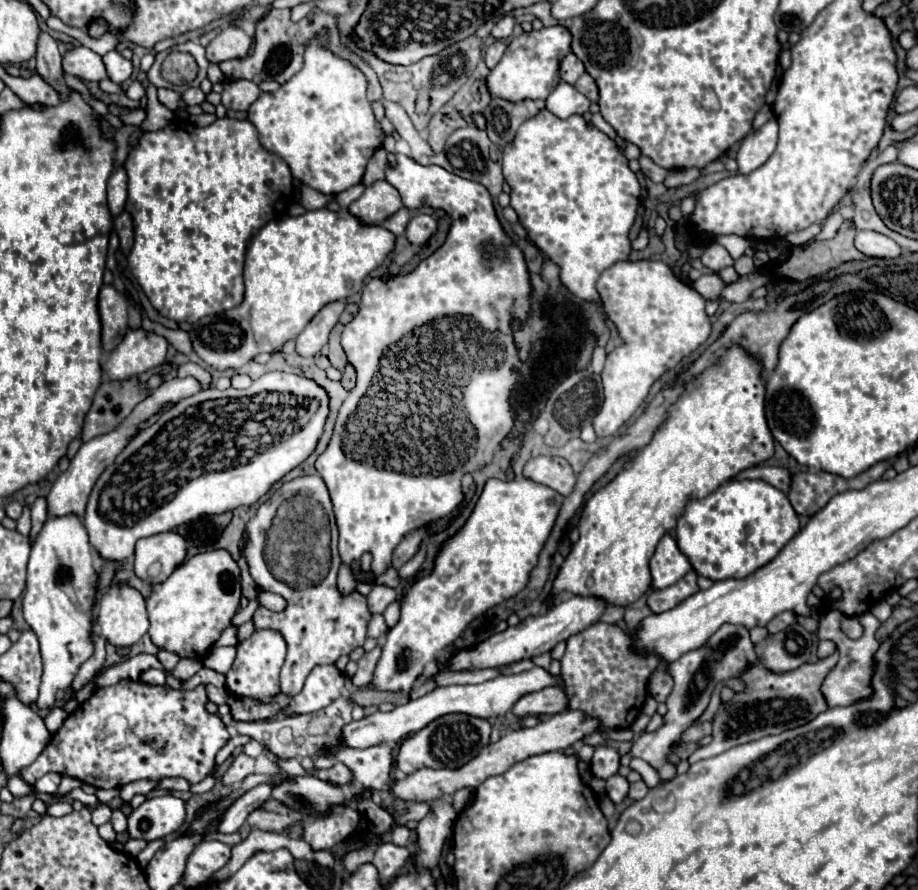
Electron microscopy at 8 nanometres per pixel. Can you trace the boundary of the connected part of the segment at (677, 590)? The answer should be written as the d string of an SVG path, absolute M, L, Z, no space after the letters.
M690 570L682 580L678 580L670 588L654 590L650 594L650 598L648 598L650 610L656 612L656 614L660 614L660 612L666 612L666 610L676 608L680 602L684 602L686 598L690 598L692 594L696 594L700 590L696 578L698 578L698 574L694 570Z

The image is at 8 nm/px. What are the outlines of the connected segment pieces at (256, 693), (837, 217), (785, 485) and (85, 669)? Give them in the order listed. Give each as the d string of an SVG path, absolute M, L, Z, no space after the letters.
M254 630L252 636L238 644L236 660L226 674L226 688L238 698L254 698L260 704L268 704L280 694L280 668L286 656L286 642L278 630Z
M835 212L831 214L827 218L825 224L822 225L820 234L812 240L827 240L833 238L837 234L842 223L843 218L840 213Z
M752 466L744 472L740 472L736 478L740 478L740 480L758 478L758 480L772 484L774 488L778 488L782 492L788 492L790 484L792 484L792 474L786 468L778 468L778 466Z
M94 632L92 634L92 644L94 644L94 654L78 668L78 672L74 676L74 682L72 682L72 690L74 692L78 692L86 682L90 682L98 674L102 664L104 664L104 656L106 656L106 652L104 652L104 644L106 644L104 638Z

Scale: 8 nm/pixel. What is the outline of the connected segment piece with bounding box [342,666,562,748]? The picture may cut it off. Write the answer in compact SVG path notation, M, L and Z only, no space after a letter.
M534 666L528 672L520 672L520 674L502 674L496 676L492 680L486 680L482 684L466 684L466 686L438 686L436 690L432 690L430 694L418 698L418 700L410 700L404 706L396 706L392 712L376 712L372 716L366 716L358 722L352 722L348 726L344 726L344 744L352 746L352 748L368 748L372 744L382 744L382 742L392 742L392 740L402 740L406 738L410 732L418 732L424 726L428 726L430 722L434 722L440 716L446 714L468 714L468 716L476 716L476 718L502 718L506 712L512 710L512 706L526 694L530 692L538 692L546 686L558 686L562 684L560 676L552 676L548 670Z

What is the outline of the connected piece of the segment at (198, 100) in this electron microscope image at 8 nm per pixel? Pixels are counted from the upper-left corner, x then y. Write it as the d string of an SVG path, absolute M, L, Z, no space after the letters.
M188 88L188 90L182 94L182 100L184 100L184 104L194 106L194 104L202 104L202 102L206 100L206 96L204 96L204 92L202 92L200 88Z

